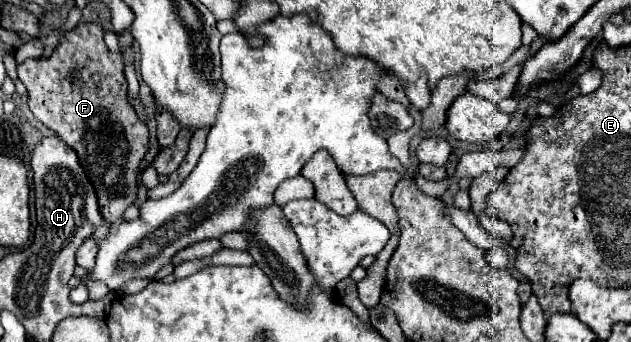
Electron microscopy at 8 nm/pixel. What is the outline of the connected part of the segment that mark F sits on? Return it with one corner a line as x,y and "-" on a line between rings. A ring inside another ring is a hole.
100,18
92,22
80,22
72,32
62,36
50,58
28,58
26,62
22,62
18,66
18,78
28,90
28,108
32,110
32,114
76,150
80,164
84,166
84,172
96,190
104,222
118,226
124,222
124,210
132,206
138,196
138,166
148,148
148,128
138,118
136,110
126,102
128,84
124,76
124,62
120,54
108,50
104,32
106,30
-
72,70
78,70
80,82
70,82
66,78

